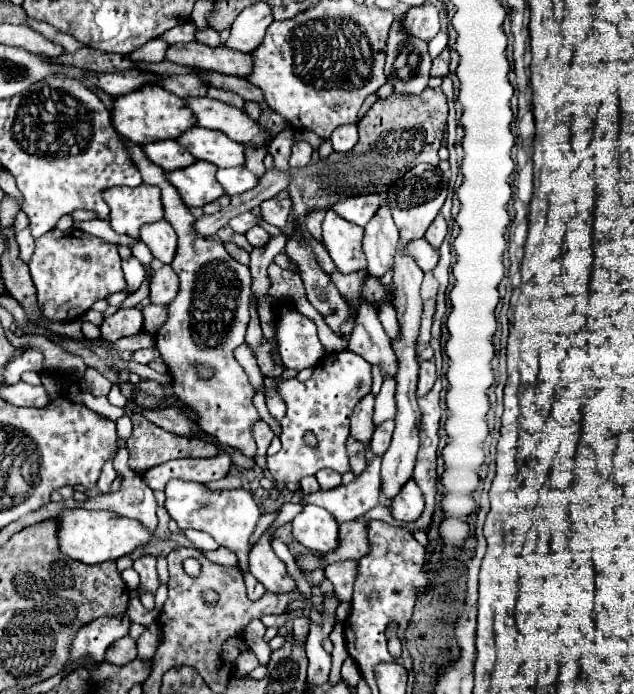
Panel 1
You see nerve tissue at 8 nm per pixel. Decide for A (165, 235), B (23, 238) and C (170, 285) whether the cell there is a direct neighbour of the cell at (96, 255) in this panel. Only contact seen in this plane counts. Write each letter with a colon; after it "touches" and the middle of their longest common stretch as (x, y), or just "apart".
A: apart
B: touches (33, 250)
C: apart

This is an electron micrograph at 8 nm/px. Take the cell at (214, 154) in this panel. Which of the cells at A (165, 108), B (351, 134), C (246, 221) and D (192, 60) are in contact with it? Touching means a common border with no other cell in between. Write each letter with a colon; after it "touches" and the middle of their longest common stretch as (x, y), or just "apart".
A: touches (186, 131)
B: apart
C: apart
D: apart

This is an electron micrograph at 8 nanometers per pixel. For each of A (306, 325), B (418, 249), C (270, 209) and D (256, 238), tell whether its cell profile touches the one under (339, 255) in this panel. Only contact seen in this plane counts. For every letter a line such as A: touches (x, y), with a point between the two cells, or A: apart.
A: apart
B: apart
C: apart
D: apart

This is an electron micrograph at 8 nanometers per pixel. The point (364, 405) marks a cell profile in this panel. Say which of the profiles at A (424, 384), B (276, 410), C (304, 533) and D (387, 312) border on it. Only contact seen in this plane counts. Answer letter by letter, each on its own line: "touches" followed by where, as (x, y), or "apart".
A: apart
B: apart
C: apart
D: apart

